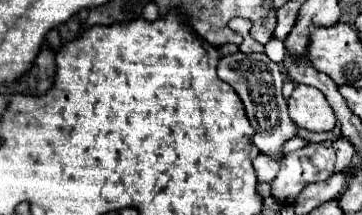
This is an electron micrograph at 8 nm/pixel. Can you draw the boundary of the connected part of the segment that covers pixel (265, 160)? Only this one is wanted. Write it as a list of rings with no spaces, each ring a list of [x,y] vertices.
[[[262,153],[254,159],[254,169],[256,169],[258,183],[270,183],[278,173],[278,161],[274,161]]]

